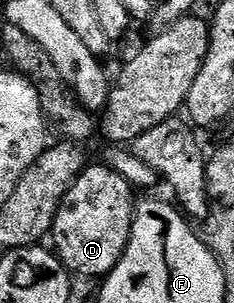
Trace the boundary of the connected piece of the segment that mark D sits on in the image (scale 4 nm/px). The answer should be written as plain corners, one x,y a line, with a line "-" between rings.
90,165
80,173
78,180
68,189
66,198
60,201
60,209
54,218
52,232
53,250
56,252
58,260
66,266
67,271
75,276
105,277
110,274
110,270
122,260
122,255
126,252
126,246
130,240
136,206
134,195
136,195
135,188
131,187
128,181
124,181
124,177
113,171
111,167

